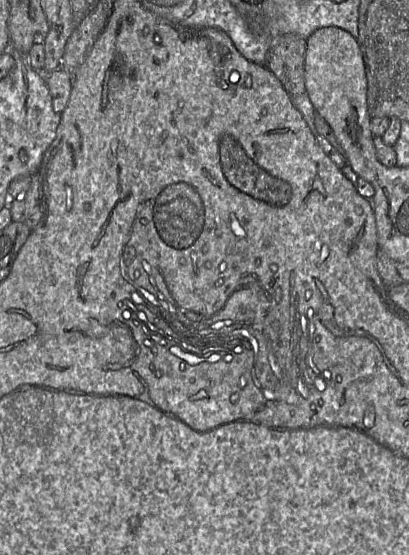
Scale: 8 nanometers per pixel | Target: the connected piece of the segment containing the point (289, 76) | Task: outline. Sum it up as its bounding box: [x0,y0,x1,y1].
[265,34,306,96]

